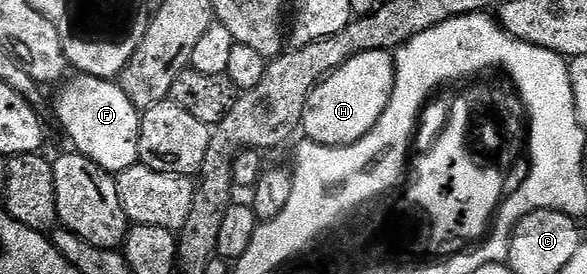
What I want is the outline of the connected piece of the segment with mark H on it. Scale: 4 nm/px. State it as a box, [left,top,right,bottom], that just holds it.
[303,50,396,148]

